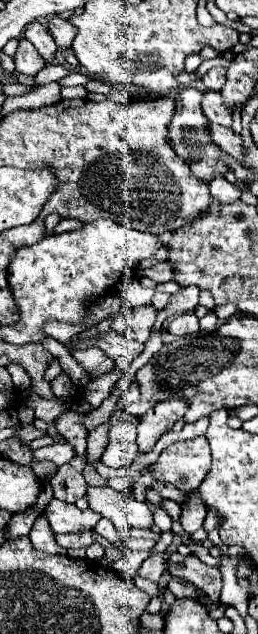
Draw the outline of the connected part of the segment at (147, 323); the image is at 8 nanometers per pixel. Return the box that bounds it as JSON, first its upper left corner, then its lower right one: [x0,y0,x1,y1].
[131,304,157,342]

